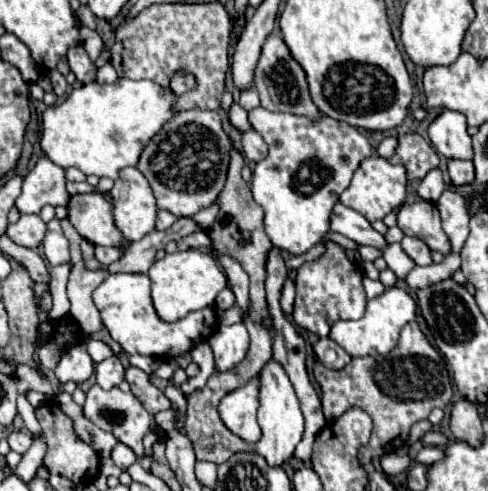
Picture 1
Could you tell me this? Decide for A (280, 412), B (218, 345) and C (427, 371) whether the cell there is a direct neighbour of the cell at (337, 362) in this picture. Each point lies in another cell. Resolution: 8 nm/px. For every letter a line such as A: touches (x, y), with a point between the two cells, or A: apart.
A: apart
B: apart
C: touches (328, 367)

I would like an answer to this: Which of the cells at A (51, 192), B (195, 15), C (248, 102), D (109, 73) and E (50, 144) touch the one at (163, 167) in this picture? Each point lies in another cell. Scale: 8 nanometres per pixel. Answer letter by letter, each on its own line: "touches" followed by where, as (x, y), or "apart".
A: apart
B: touches (197, 108)
C: apart
D: apart
E: touches (153, 136)

